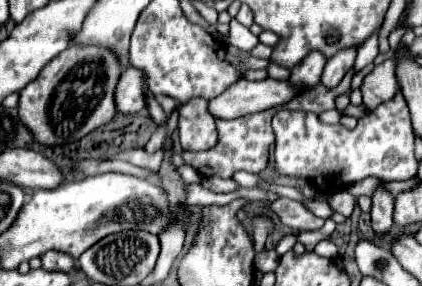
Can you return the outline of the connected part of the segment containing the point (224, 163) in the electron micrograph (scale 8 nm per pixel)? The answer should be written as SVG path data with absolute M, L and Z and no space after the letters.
M277 108L265 110L265 112L255 112L255 114L245 114L239 116L235 120L223 120L217 118L217 130L219 130L219 142L215 148L211 148L209 152L183 152L183 160L185 164L193 166L199 176L203 178L211 178L211 176L219 176L219 178L233 178L235 172L245 170L251 174L261 174L267 164L269 164L269 148L275 144L275 136L273 136L273 128L271 128L271 118L277 112Z

